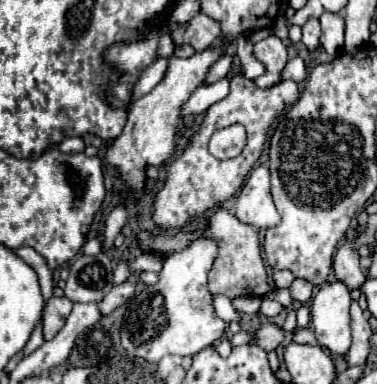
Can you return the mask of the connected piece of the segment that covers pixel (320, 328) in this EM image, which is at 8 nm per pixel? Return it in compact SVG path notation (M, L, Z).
M332 282L324 288L318 290L318 294L312 298L312 326L314 326L314 334L318 344L326 346L332 354L336 356L344 356L350 346L352 346L352 336L350 336L350 305L352 298L348 288L342 282Z

